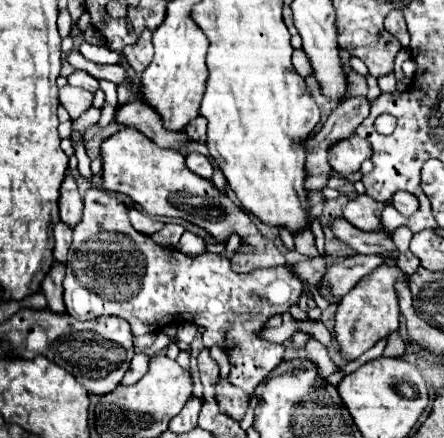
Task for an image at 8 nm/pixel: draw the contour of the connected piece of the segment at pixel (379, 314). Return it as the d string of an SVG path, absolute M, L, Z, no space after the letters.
M385 258L381 266L365 276L365 280L359 280L353 290L341 298L335 314L335 336L341 352L349 360L355 360L379 338L385 338L389 332L399 328L399 300L395 290L395 282L399 280L405 280L405 272L393 264L393 258Z

